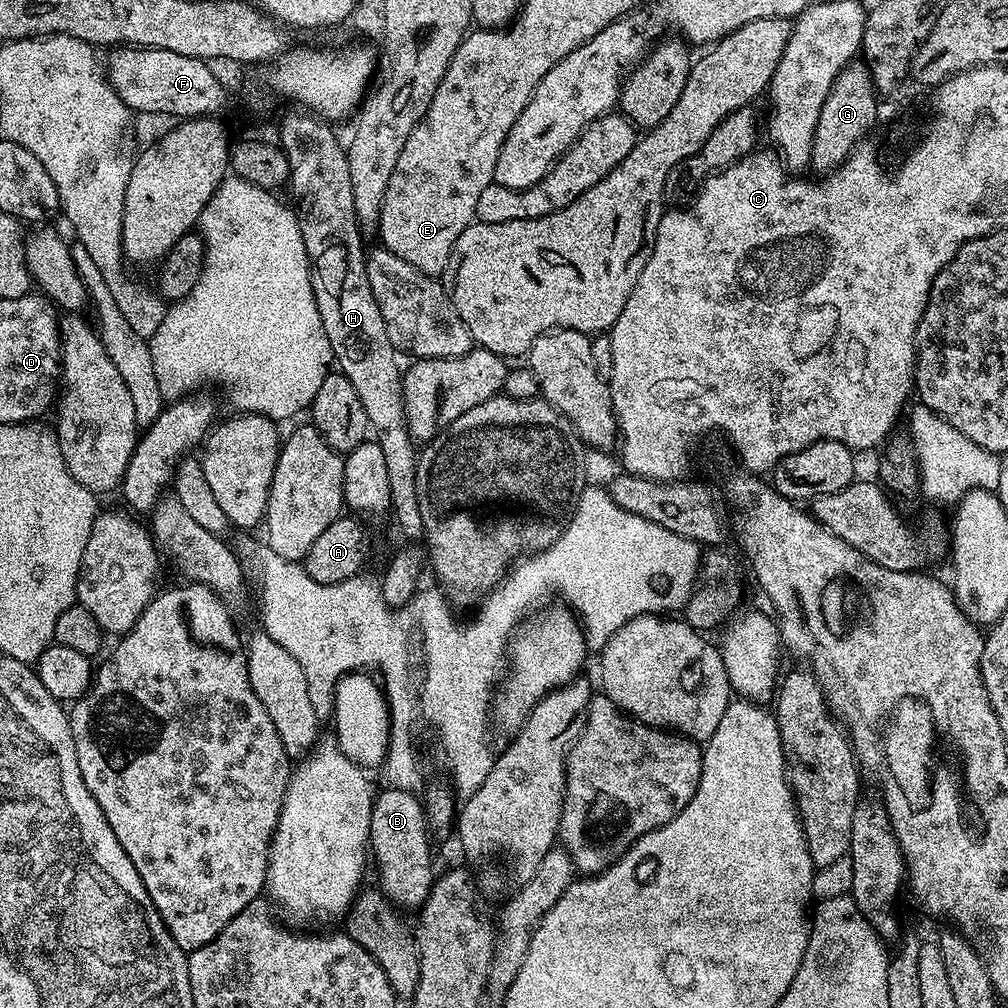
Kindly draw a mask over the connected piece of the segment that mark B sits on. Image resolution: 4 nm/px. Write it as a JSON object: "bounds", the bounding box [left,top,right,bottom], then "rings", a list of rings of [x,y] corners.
{"bounds":[370,786,434,909],"rings":[[[395,786],[377,791],[376,801],[372,807],[372,817],[370,818],[370,852],[374,857],[374,864],[380,867],[379,891],[383,892],[397,909],[404,908],[419,909],[426,902],[434,883],[432,876],[432,844],[428,841],[430,829],[428,827],[428,817],[424,814],[424,805],[419,795],[408,792],[407,787]]]}

